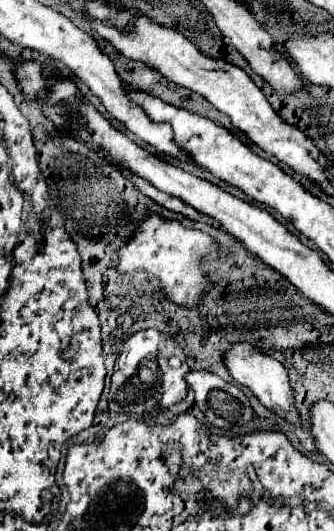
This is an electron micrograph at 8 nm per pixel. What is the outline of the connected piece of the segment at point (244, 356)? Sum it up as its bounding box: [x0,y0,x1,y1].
[221,342,299,424]

